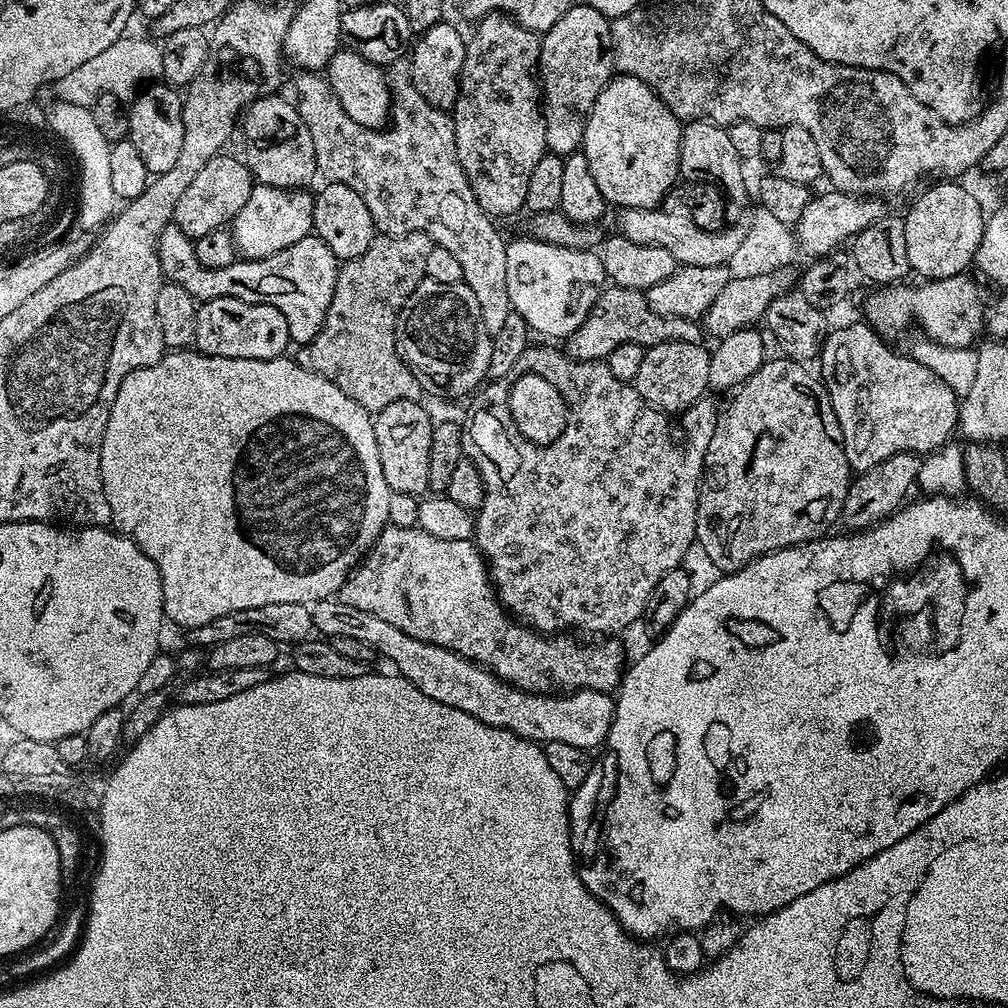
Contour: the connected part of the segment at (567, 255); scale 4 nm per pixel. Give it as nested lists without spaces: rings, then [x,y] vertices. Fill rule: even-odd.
[[[527,234],[506,243],[506,290],[511,311],[528,323],[540,336],[553,336],[563,341],[574,334],[592,313],[606,277],[595,251],[563,248],[550,242],[538,242]]]

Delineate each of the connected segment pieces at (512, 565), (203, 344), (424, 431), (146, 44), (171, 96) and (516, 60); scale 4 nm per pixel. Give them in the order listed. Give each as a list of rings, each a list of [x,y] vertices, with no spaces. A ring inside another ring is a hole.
[[[529,346],[522,354],[522,358],[518,358],[518,362],[514,362],[514,366],[510,370],[508,376],[503,376],[500,380],[492,380],[483,385],[488,392],[488,470],[481,470],[480,476],[484,483],[484,501],[475,513],[475,533],[474,543],[480,549],[481,556],[484,557],[489,569],[490,579],[495,587],[496,595],[500,597],[500,603],[517,621],[527,622],[531,627],[537,630],[543,630],[548,634],[568,634],[571,628],[576,632],[593,632],[593,637],[608,638],[613,634],[620,634],[623,628],[631,626],[635,620],[639,621],[644,615],[644,607],[650,598],[650,594],[654,590],[654,586],[658,586],[658,582],[662,582],[662,578],[666,574],[670,574],[670,570],[681,567],[685,563],[684,555],[696,544],[696,511],[698,510],[698,494],[700,493],[700,481],[704,475],[704,459],[706,458],[706,446],[710,446],[710,438],[714,438],[714,426],[716,425],[716,417],[718,415],[718,404],[709,398],[701,398],[695,404],[682,413],[679,417],[680,424],[671,424],[669,413],[659,412],[654,406],[650,406],[650,402],[646,402],[642,398],[642,394],[638,394],[635,383],[627,380],[619,380],[614,378],[614,374],[610,374],[610,366],[602,360],[575,360],[573,356],[568,355],[567,351],[556,348],[536,348]]]
[[[214,298],[197,307],[194,348],[207,356],[239,360],[274,360],[290,348],[288,327],[282,310],[269,304],[251,304],[238,298]]]
[[[414,400],[390,402],[390,406],[374,416],[374,434],[378,442],[378,458],[382,458],[382,475],[386,478],[386,486],[393,493],[419,497],[429,491],[430,438],[434,420],[428,417],[422,405]]]
[[[125,34],[113,44],[108,44],[106,50],[93,52],[90,58],[82,62],[82,66],[69,68],[66,74],[55,77],[55,99],[74,102],[74,106],[91,108],[100,93],[105,92],[114,94],[122,101],[131,101],[145,85],[163,77],[161,45],[155,39],[152,40],[139,40],[136,36]]]
[[[167,82],[149,83],[131,101],[128,108],[127,139],[132,140],[138,154],[142,154],[142,162],[146,162],[146,170],[150,174],[170,170],[170,166],[174,166],[178,162],[178,154],[182,154],[183,105],[181,93]]]
[[[492,12],[488,16],[479,17],[476,29],[473,30],[472,36],[467,37],[464,46],[464,61],[460,71],[460,89],[456,105],[450,109],[450,115],[454,122],[454,138],[456,139],[456,149],[458,150],[458,162],[462,162],[462,170],[474,190],[474,198],[478,198],[478,206],[493,218],[499,216],[512,216],[516,211],[521,211],[526,202],[526,185],[530,183],[530,173],[534,171],[534,166],[538,158],[542,158],[548,152],[546,146],[546,122],[544,121],[544,106],[542,103],[542,93],[538,83],[538,61],[540,59],[540,42],[541,37],[537,33],[531,32],[530,29],[522,27],[519,22],[502,12]]]

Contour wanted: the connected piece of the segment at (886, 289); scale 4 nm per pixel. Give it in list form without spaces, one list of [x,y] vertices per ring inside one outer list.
[[[961,274],[941,280],[924,280],[920,284],[897,282],[875,289],[864,312],[867,323],[881,336],[900,336],[911,324],[917,324],[923,335],[944,348],[970,348],[977,343],[976,335],[983,330],[980,321],[980,292],[971,275]]]

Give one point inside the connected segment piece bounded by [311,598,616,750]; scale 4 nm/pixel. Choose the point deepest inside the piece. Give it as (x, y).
(583, 718)

